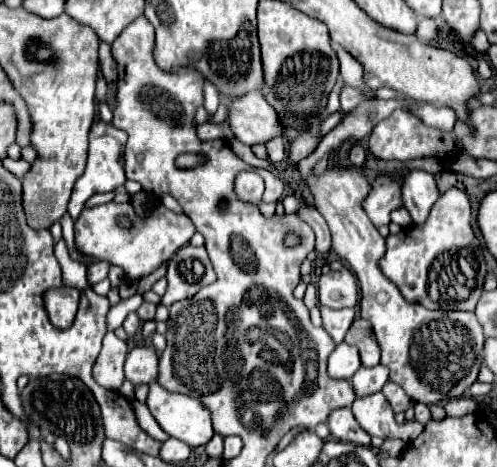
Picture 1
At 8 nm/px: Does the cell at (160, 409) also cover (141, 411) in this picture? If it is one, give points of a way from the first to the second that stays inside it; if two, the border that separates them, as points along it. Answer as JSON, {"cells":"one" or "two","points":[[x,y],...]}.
{"cells":"two","points":[[145,402],[155,421],[169,437]]}

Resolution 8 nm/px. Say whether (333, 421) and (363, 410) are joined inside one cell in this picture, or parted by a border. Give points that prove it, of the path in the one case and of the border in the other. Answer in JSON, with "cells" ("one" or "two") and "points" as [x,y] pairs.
{"cells":"two","points":[[352,408],[355,419],[359,422],[359,425],[372,438]]}

